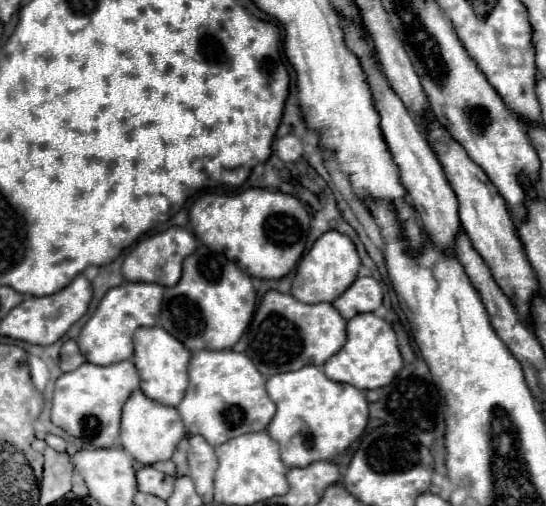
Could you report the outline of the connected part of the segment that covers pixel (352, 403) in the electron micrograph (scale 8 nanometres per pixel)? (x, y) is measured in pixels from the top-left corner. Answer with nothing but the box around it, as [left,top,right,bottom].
[266,365,368,467]

